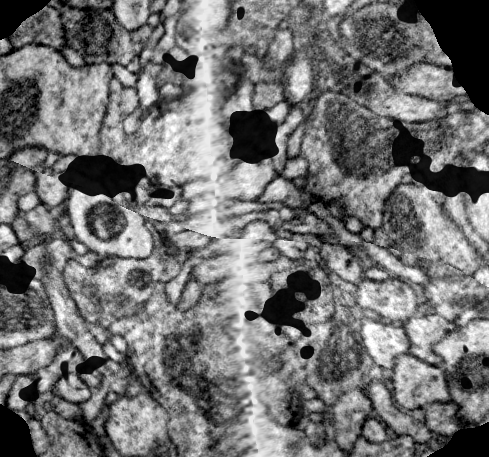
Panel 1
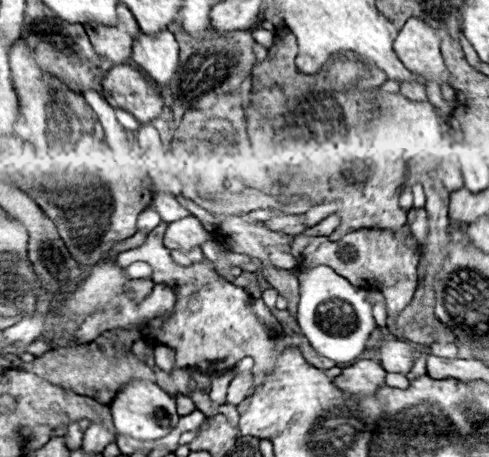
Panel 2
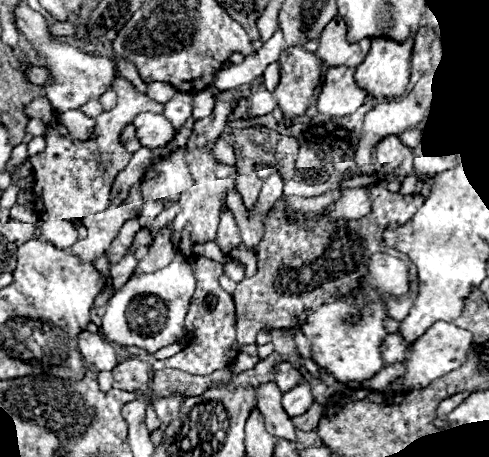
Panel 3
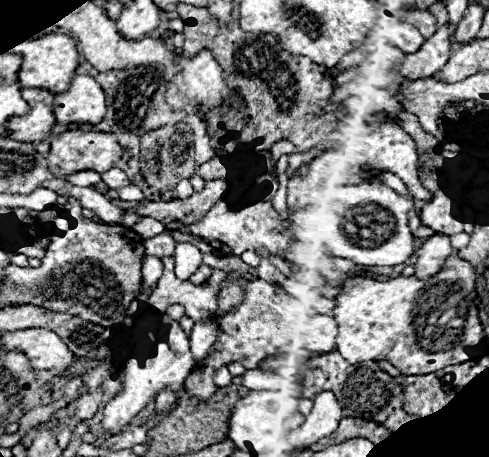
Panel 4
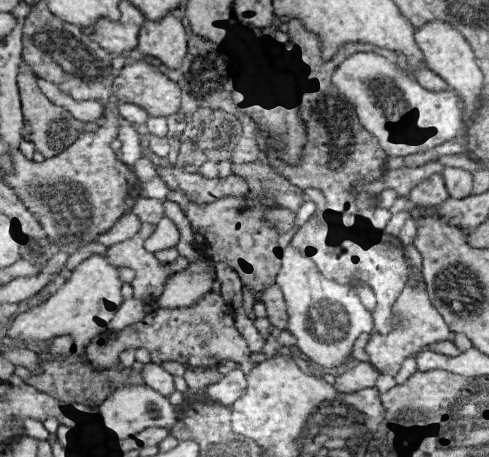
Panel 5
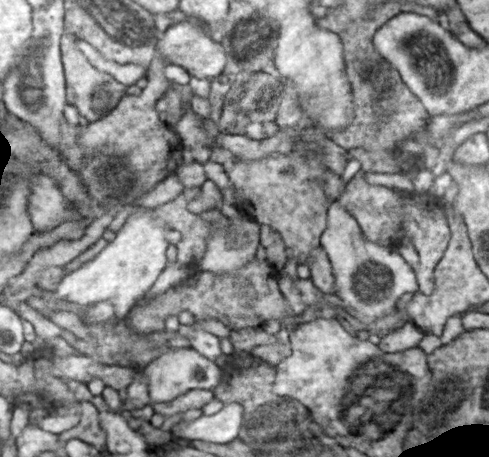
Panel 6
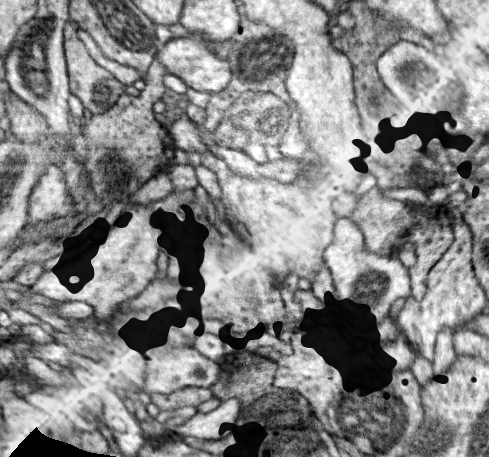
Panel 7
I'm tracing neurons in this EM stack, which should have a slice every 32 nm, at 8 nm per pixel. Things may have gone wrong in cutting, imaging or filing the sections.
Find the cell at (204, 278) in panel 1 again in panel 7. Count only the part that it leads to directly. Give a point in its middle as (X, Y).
(346, 203)

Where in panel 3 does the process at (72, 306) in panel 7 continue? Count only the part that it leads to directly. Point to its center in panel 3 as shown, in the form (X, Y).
(38, 75)

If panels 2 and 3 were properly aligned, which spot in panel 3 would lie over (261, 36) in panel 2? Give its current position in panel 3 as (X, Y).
(409, 182)

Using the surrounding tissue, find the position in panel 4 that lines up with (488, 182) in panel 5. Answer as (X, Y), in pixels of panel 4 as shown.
(431, 21)

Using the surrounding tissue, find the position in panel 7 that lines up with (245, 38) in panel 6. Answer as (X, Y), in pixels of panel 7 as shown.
(256, 57)

